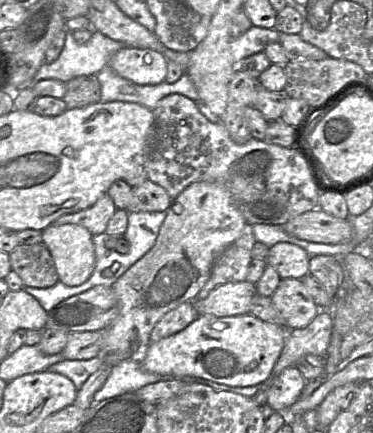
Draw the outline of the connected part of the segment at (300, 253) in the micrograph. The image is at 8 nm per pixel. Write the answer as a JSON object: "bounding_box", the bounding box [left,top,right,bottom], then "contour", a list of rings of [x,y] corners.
{"bounding_box":[266,243,310,279],"contour":[[[277,243],[271,248],[266,263],[281,279],[303,279],[309,274],[310,255],[302,248],[290,243]]]}

